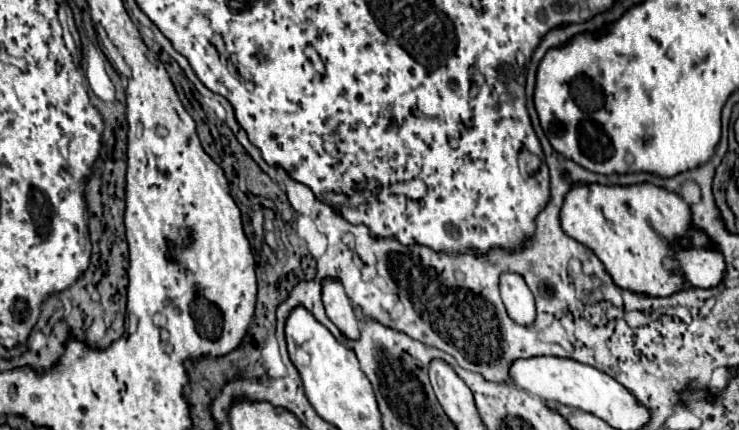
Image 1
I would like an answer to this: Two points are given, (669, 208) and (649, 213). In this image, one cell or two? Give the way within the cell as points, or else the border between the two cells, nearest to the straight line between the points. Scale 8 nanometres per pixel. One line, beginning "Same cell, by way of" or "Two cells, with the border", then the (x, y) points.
Same cell, by way of (661, 221)

